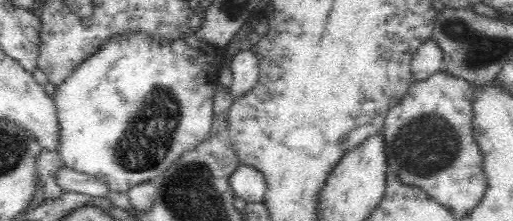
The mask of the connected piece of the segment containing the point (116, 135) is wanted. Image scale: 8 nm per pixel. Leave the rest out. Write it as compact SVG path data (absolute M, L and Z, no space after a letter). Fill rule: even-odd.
M129 31L118 37L108 38L102 47L87 57L77 68L58 86L53 94L53 101L57 110L59 120L60 136L57 152L65 168L87 174L87 176L103 179L109 190L113 192L128 192L130 188L143 182L151 181L159 174L165 173L179 158L197 146L201 140L208 138L214 120L214 96L216 87L219 86L217 78L221 66L217 60L217 46L199 39L195 34L190 34L187 39L155 39L147 37L141 31Z

